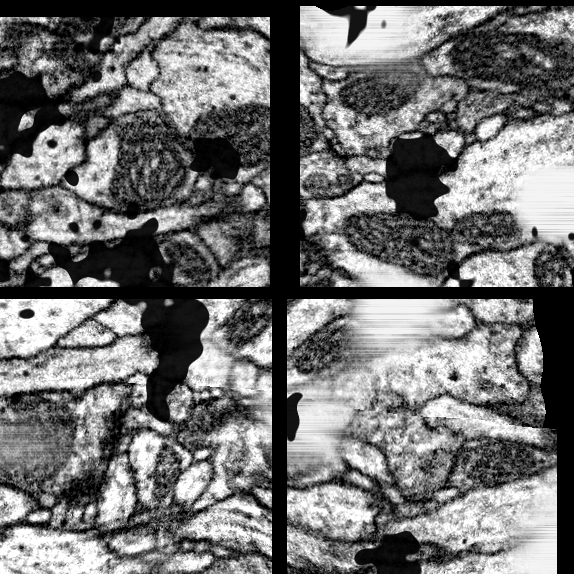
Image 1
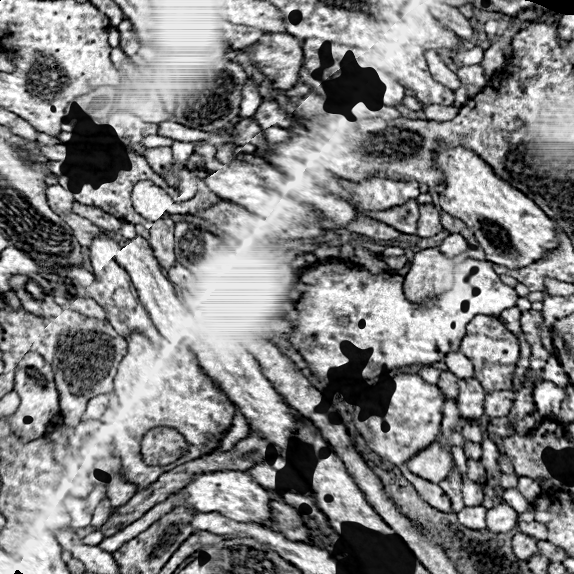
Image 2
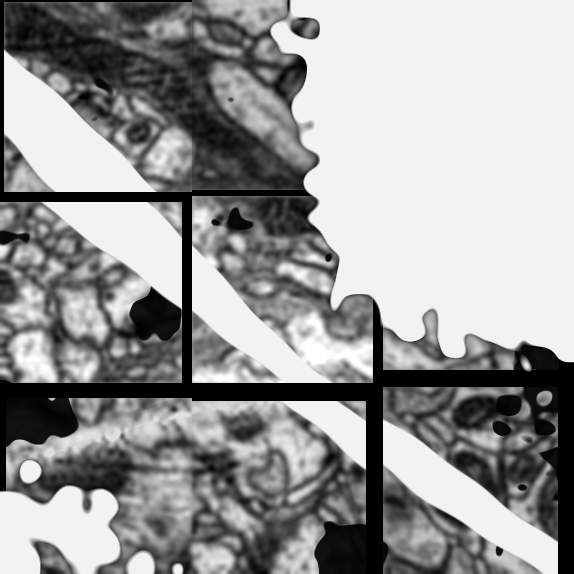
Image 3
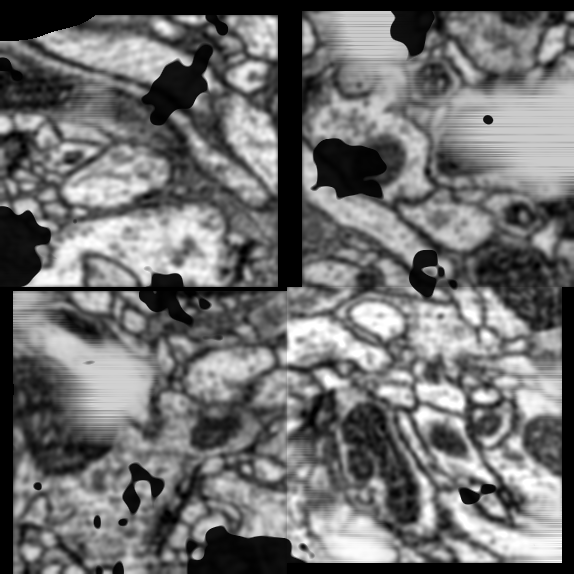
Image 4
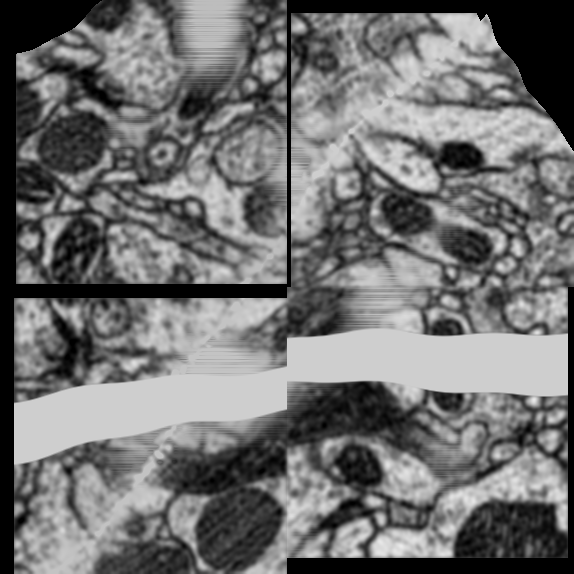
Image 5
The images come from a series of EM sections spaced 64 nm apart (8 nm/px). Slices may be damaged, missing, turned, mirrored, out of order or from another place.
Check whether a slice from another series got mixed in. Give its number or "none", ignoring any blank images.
1

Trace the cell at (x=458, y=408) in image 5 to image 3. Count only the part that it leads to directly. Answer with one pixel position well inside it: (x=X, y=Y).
(x=134, y=137)

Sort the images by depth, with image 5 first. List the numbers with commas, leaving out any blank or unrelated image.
5, 3, 4, 2

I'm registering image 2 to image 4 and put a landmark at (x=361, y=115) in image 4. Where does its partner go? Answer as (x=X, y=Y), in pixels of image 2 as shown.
(x=167, y=408)

